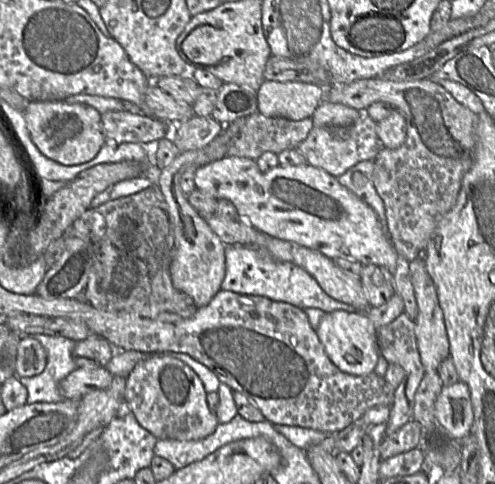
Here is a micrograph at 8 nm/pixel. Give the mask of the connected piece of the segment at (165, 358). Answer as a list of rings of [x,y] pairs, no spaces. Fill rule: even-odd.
[[[150,354],[145,359],[141,360],[131,371],[129,376],[127,377],[124,400],[129,405],[131,412],[134,414],[136,420],[145,430],[150,432],[153,436],[155,436],[158,440],[179,440],[179,441],[191,441],[191,440],[201,440],[216,430],[219,425],[218,419],[216,417],[216,413],[212,413],[207,404],[207,393],[204,389],[203,383],[200,378],[196,375],[196,373],[184,364],[182,361],[177,360],[166,354]]]

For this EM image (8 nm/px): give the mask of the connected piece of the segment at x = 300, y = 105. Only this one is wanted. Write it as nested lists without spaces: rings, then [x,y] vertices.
[[[264,81],[257,92],[258,112],[293,121],[311,118],[325,99],[323,87],[303,82]]]

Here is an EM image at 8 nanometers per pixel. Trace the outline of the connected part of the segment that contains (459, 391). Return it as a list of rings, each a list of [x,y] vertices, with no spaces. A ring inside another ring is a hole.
[[[459,381],[443,386],[435,402],[437,423],[453,439],[464,439],[470,435],[474,412],[468,385]]]

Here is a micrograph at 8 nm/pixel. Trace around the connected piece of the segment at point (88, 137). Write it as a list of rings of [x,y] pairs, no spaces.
[[[29,101],[24,118],[31,139],[47,158],[65,165],[75,166],[93,160],[105,143],[101,114],[93,107],[65,101]]]

